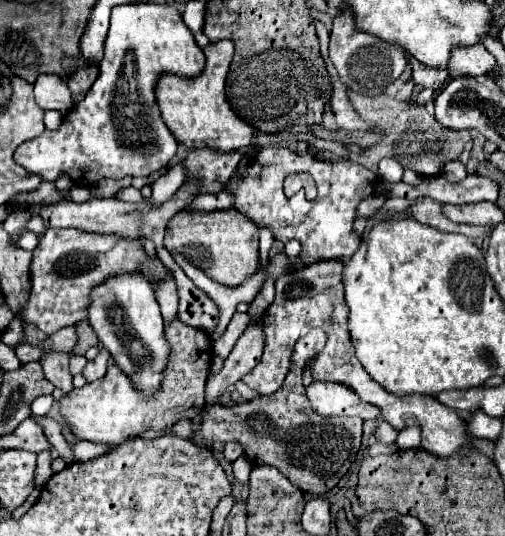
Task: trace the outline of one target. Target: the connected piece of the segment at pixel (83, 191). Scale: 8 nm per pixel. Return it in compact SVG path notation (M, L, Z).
M74 184L72 189L69 192L69 198L73 202L86 202L92 197L92 192L88 186L78 186L78 184Z

